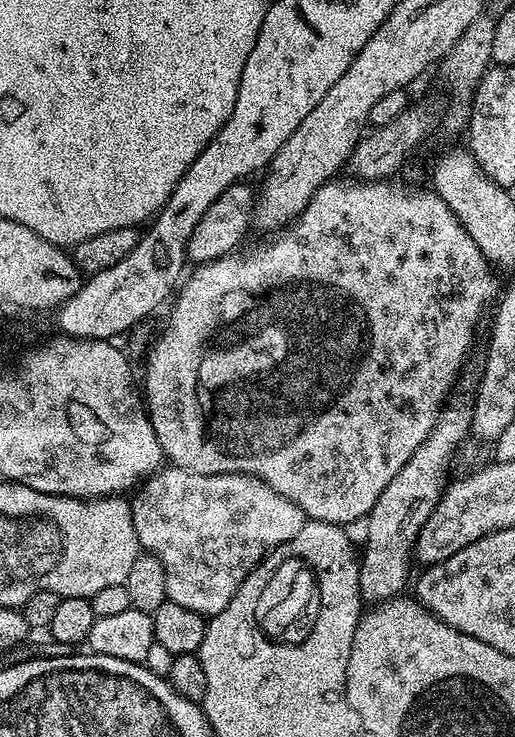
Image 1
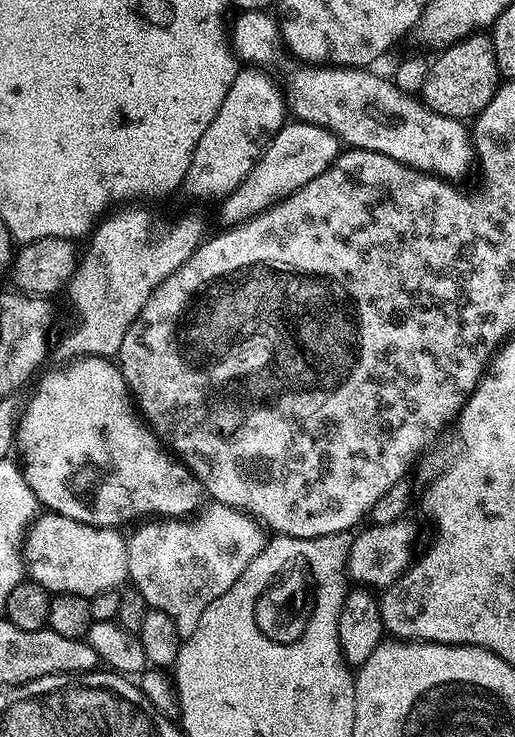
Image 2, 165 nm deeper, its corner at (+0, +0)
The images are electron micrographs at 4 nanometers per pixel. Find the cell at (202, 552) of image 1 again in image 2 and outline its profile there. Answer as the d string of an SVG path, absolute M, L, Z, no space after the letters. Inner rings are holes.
M212 502L209 505L209 508L201 507L191 518L149 519L136 526L141 528L133 527L132 537L129 535L126 540L126 562L131 587L142 594L151 611L166 614L182 638L194 633L206 606L230 590L246 566L257 558L266 545L266 528L256 517L225 504Z

